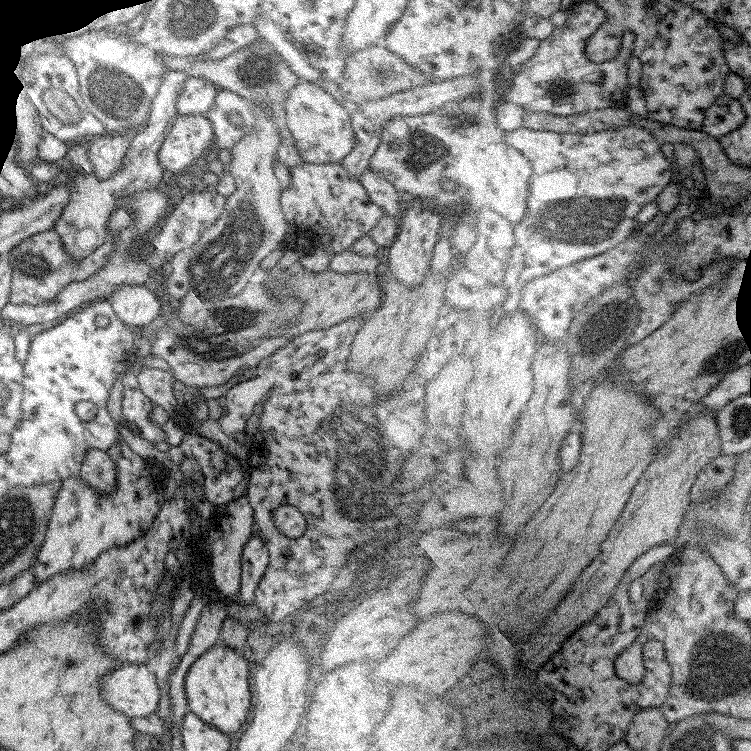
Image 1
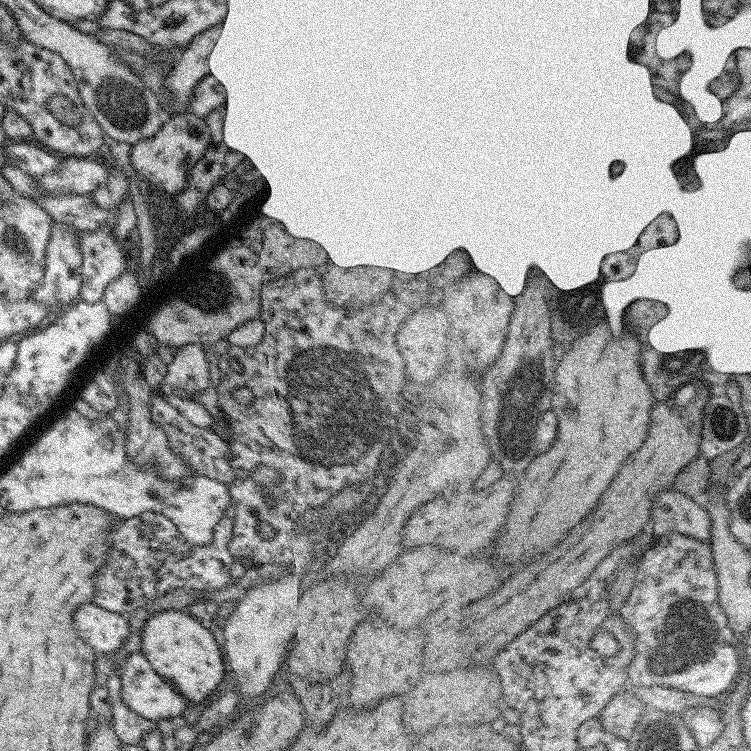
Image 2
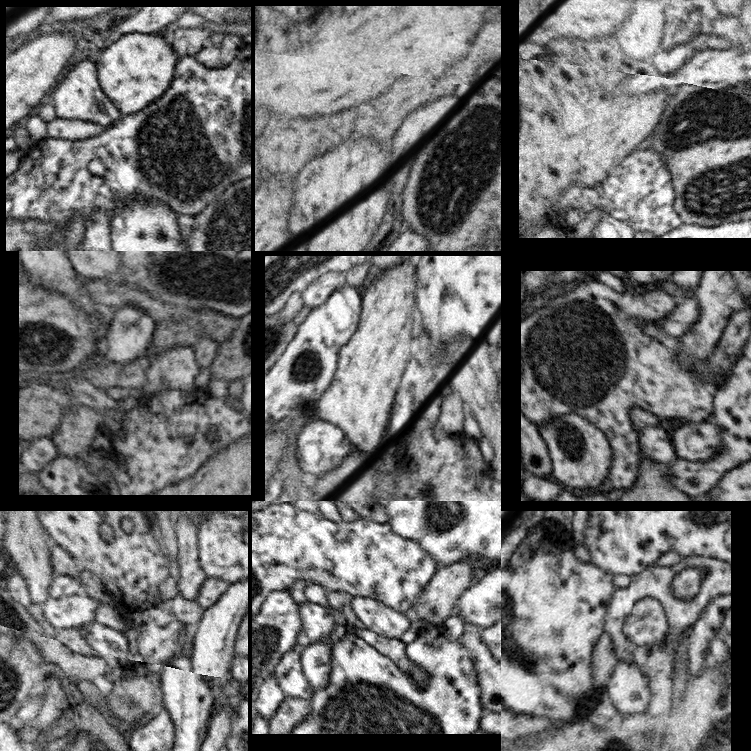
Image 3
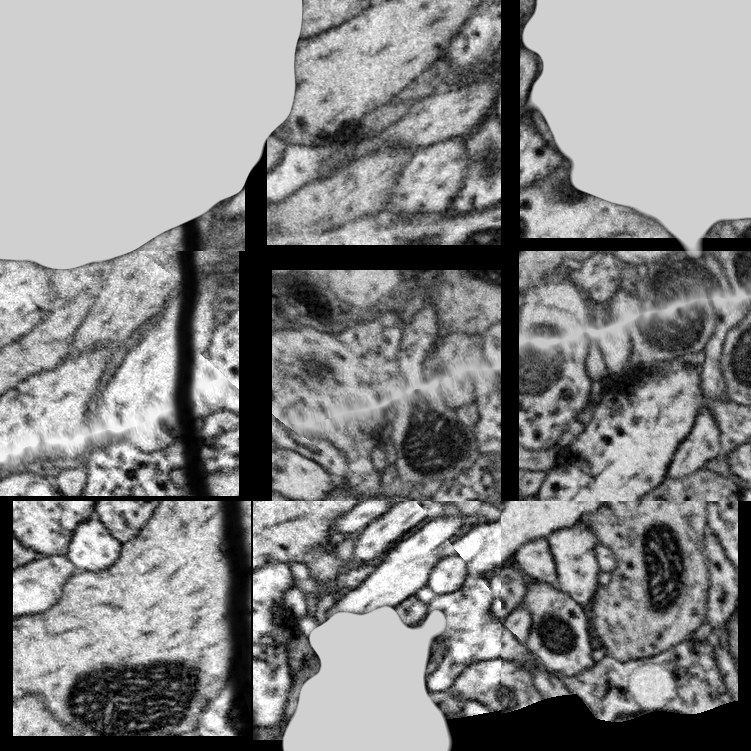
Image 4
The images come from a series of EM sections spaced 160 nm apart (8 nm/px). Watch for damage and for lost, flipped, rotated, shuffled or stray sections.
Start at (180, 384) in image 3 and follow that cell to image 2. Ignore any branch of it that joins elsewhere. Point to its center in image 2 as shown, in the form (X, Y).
(683, 641)

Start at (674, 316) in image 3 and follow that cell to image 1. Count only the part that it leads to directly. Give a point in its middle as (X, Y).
(105, 156)

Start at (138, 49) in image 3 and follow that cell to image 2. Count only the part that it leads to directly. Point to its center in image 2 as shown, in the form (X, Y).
(179, 649)

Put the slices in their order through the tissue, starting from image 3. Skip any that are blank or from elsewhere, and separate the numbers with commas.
3, 1, 2, 4

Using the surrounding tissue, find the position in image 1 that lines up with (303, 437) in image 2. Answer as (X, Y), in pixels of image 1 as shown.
(337, 498)

